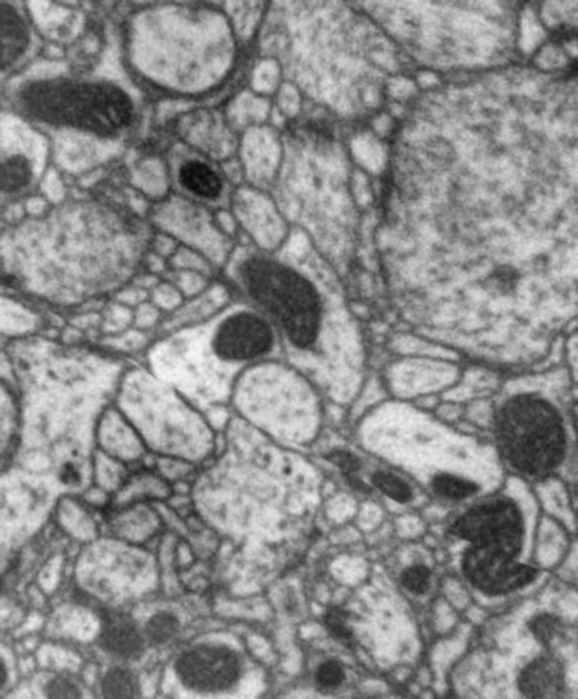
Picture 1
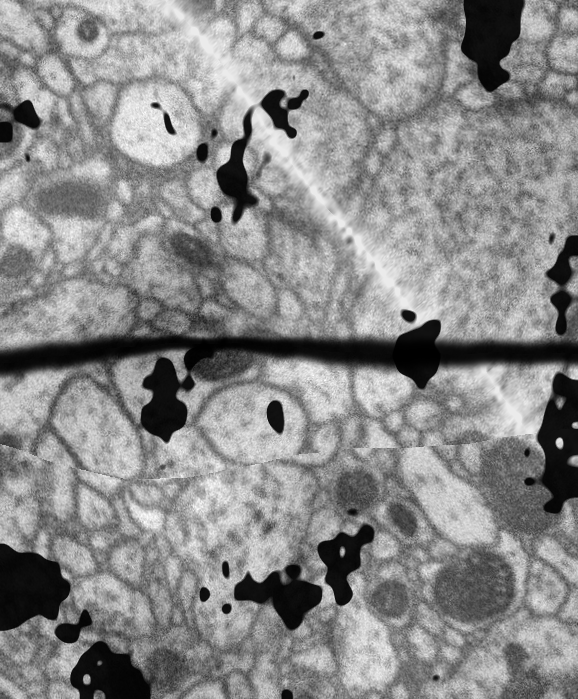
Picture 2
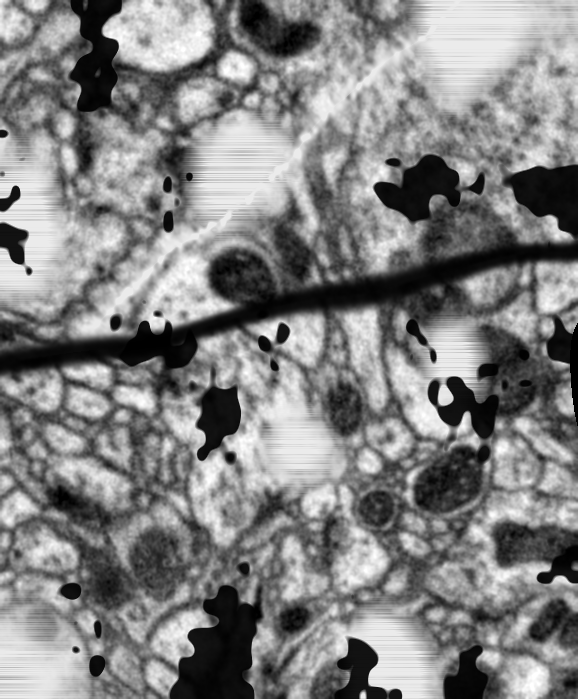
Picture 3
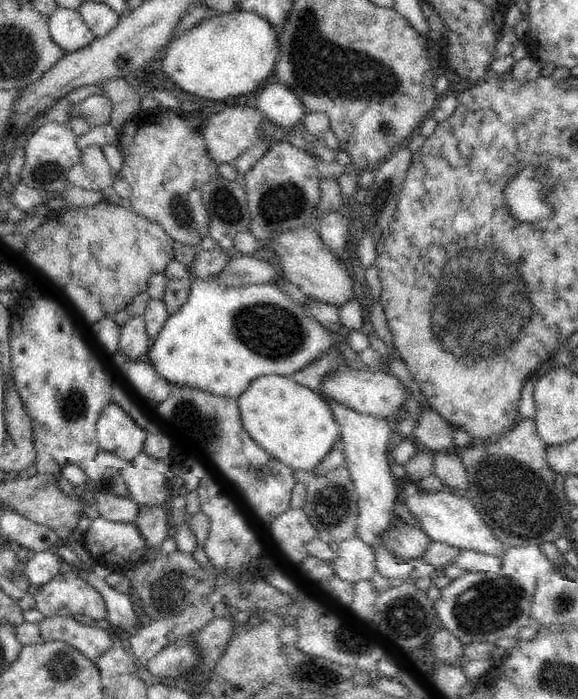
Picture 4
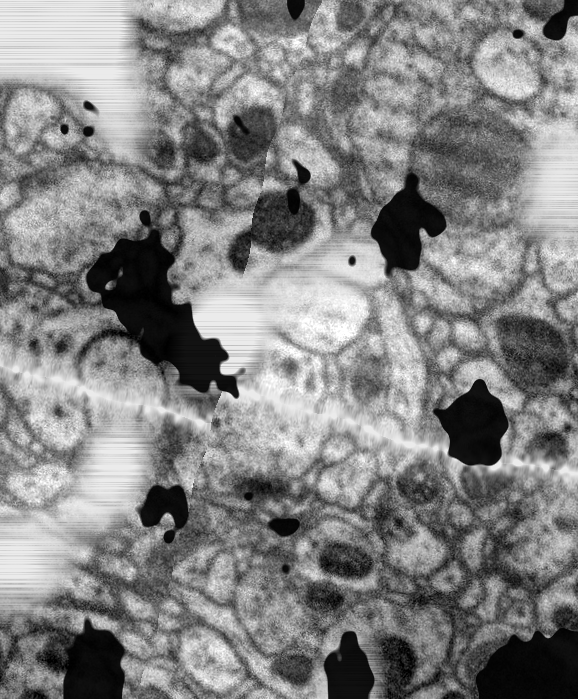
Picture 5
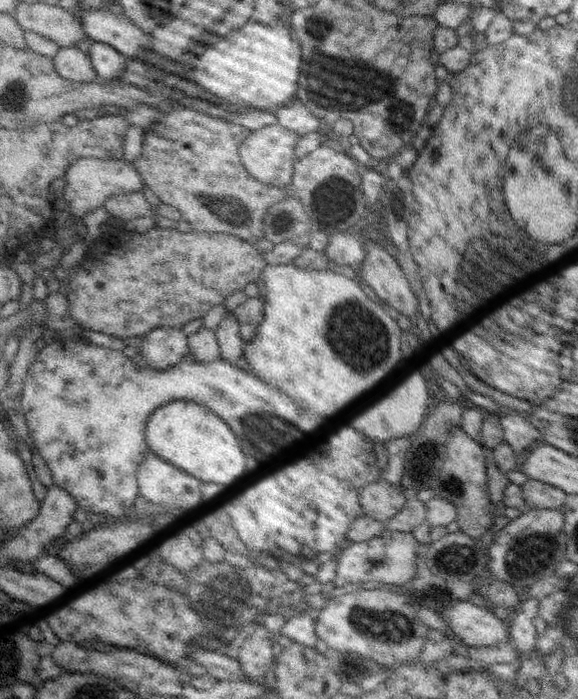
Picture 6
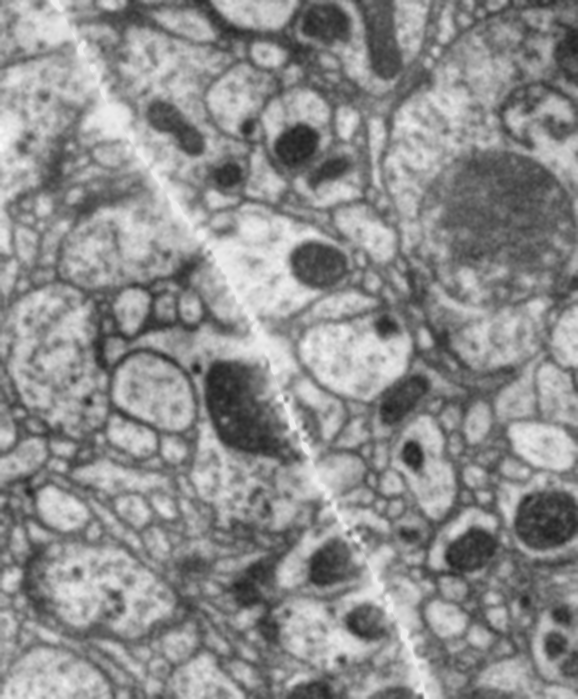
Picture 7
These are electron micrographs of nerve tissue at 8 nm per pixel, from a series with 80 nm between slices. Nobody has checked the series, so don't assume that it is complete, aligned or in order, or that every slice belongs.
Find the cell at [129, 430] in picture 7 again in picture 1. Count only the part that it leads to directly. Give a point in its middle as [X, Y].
[117, 436]

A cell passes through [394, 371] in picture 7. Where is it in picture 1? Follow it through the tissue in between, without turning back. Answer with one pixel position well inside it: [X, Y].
[278, 404]

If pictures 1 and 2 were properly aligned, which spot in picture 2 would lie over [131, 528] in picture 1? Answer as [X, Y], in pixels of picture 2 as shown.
[123, 564]

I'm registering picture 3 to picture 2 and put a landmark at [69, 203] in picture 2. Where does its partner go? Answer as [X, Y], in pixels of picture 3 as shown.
[37, 116]

